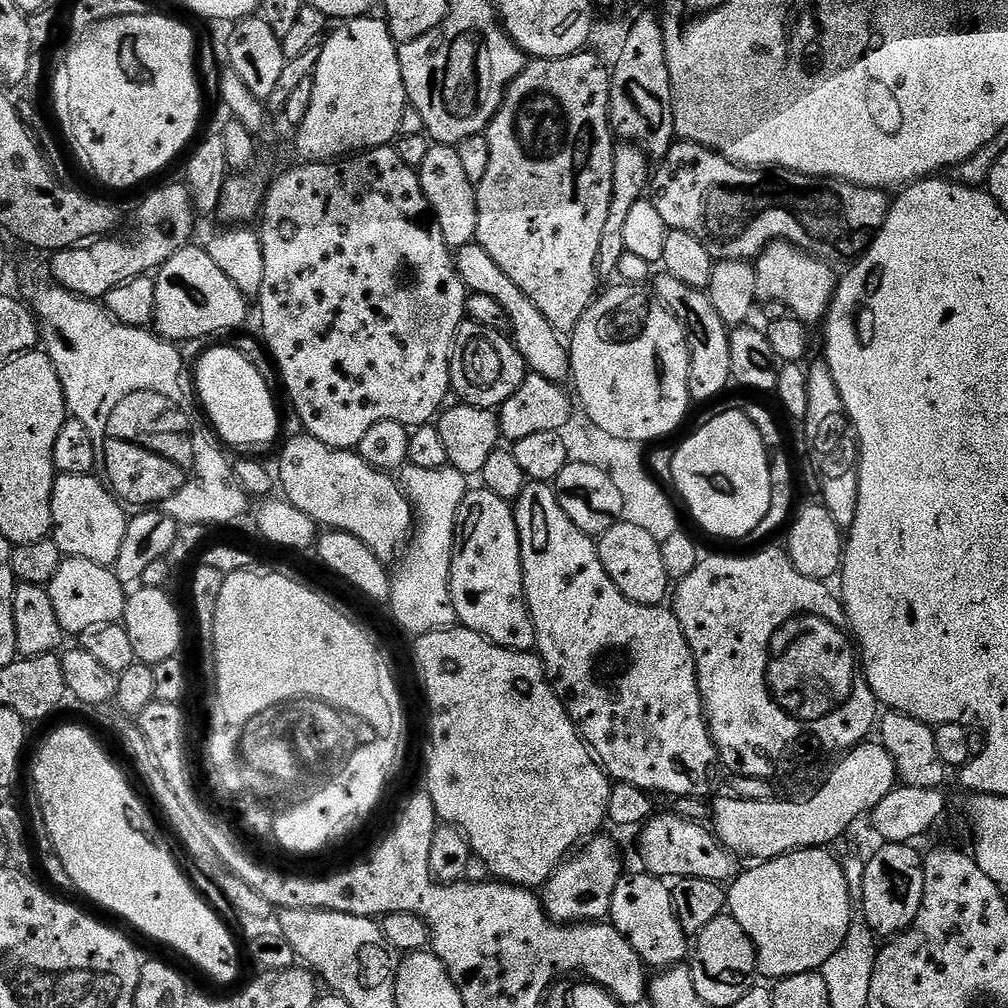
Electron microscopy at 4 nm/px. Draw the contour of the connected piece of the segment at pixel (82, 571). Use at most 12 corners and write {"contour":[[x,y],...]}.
{"contour":[[69,556],[46,587],[66,634],[119,624],[126,585]]}

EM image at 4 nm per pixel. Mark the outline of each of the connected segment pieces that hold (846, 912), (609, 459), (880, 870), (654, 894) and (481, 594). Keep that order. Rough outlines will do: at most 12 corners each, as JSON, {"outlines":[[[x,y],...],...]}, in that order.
{"outlines":[[[827,847],[741,871],[727,911],[772,982],[823,969],[853,889]],[[586,416],[560,428],[569,463],[598,466],[622,493],[625,523],[658,542],[681,529],[646,470],[645,445]],[[884,842],[864,866],[862,918],[891,938],[918,918],[924,861]],[[621,875],[610,923],[649,969],[685,963],[671,887]],[[464,495],[448,587],[457,621],[532,652],[513,505]]]}

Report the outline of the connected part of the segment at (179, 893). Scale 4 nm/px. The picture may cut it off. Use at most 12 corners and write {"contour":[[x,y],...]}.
{"contour":[[84,728],[32,780],[71,887],[216,984],[240,952]]}

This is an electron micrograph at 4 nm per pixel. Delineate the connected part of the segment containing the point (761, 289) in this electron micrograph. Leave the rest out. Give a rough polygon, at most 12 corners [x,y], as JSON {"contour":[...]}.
{"contour":[[773,242],[754,261],[759,303],[786,302],[801,322],[825,319],[833,265]]}

